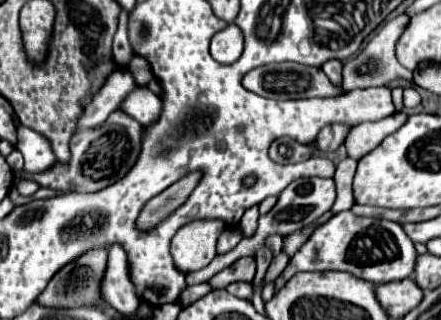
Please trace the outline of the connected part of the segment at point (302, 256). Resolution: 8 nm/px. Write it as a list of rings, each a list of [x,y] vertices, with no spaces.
[[[351,211],[333,215],[327,223],[319,225],[301,249],[291,257],[285,271],[277,277],[277,289],[281,289],[299,271],[347,271],[359,279],[377,283],[401,281],[411,277],[417,251],[403,227],[389,219],[357,217]]]

